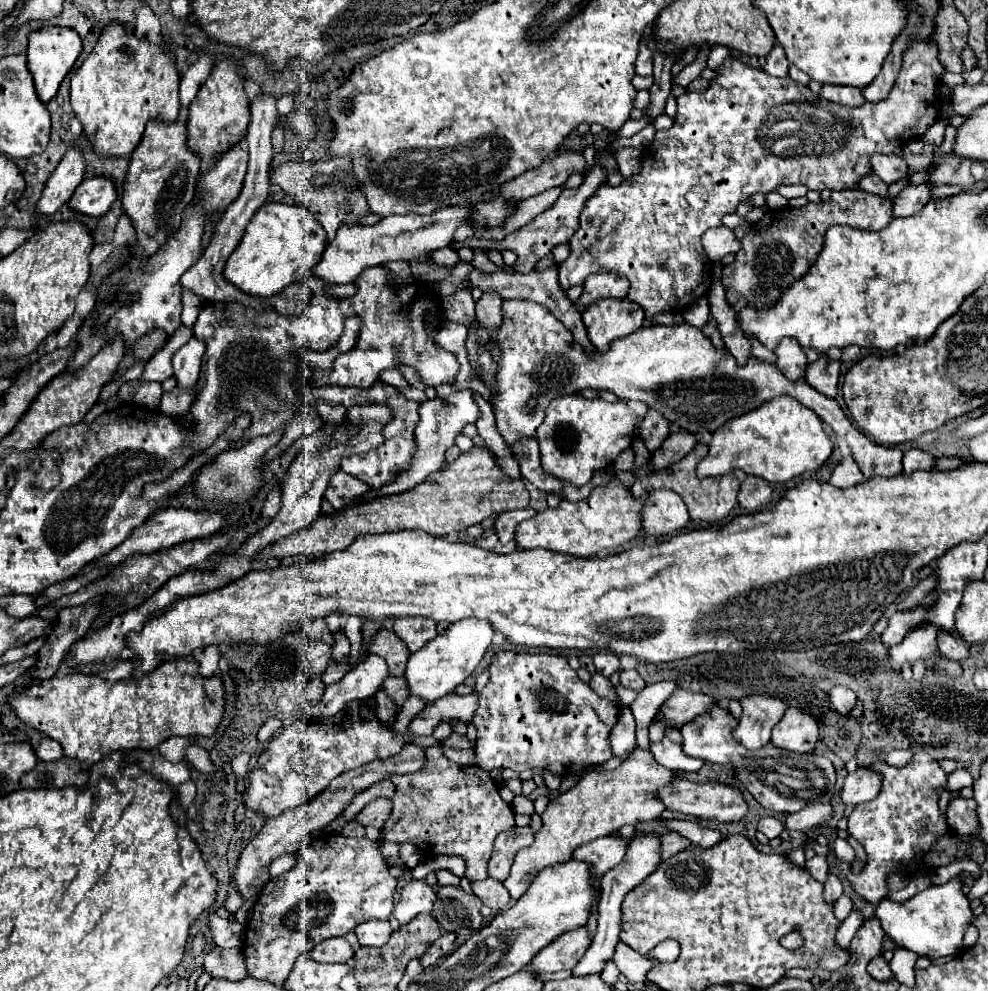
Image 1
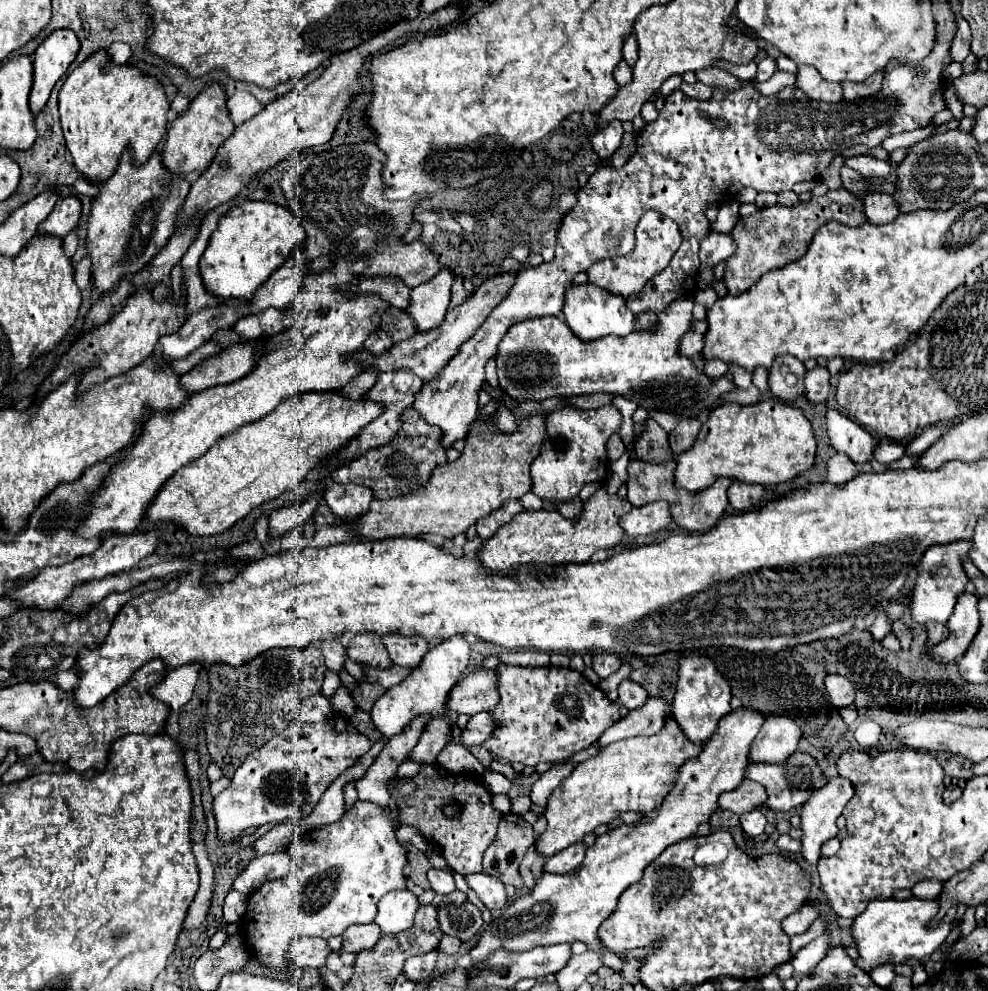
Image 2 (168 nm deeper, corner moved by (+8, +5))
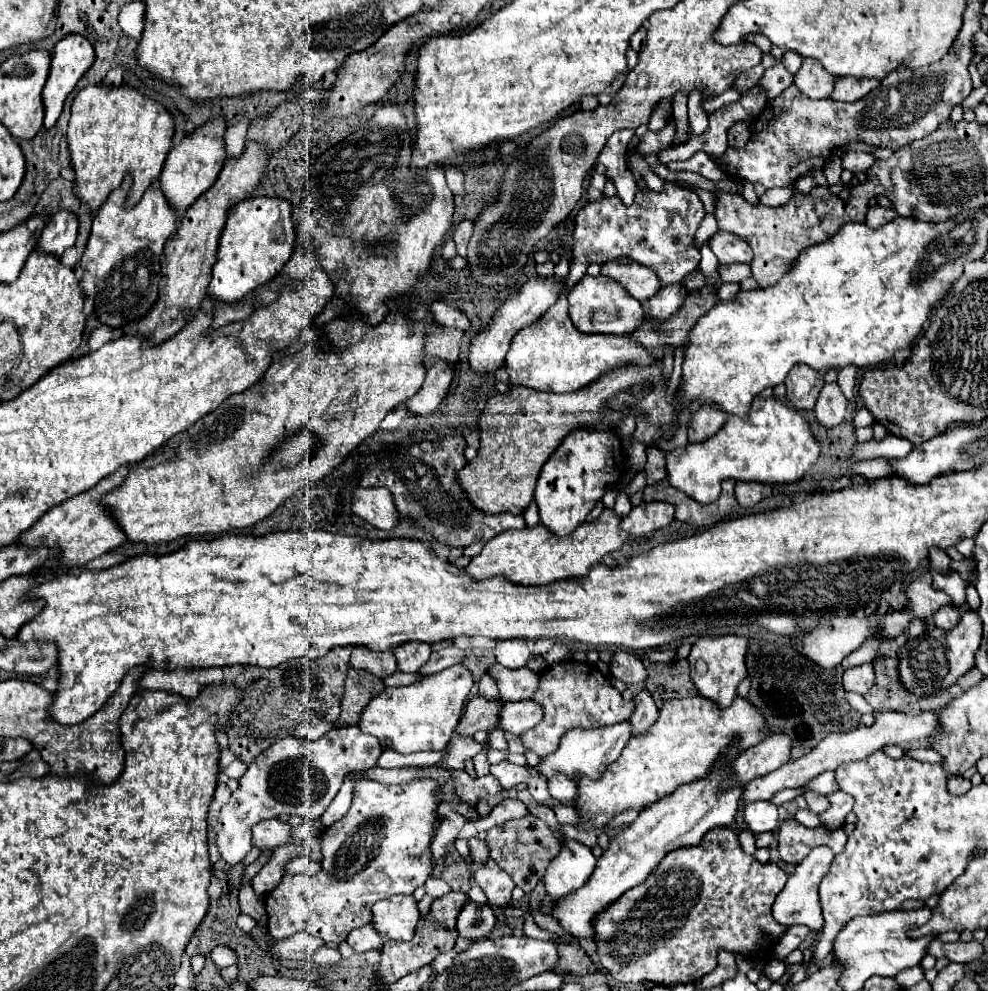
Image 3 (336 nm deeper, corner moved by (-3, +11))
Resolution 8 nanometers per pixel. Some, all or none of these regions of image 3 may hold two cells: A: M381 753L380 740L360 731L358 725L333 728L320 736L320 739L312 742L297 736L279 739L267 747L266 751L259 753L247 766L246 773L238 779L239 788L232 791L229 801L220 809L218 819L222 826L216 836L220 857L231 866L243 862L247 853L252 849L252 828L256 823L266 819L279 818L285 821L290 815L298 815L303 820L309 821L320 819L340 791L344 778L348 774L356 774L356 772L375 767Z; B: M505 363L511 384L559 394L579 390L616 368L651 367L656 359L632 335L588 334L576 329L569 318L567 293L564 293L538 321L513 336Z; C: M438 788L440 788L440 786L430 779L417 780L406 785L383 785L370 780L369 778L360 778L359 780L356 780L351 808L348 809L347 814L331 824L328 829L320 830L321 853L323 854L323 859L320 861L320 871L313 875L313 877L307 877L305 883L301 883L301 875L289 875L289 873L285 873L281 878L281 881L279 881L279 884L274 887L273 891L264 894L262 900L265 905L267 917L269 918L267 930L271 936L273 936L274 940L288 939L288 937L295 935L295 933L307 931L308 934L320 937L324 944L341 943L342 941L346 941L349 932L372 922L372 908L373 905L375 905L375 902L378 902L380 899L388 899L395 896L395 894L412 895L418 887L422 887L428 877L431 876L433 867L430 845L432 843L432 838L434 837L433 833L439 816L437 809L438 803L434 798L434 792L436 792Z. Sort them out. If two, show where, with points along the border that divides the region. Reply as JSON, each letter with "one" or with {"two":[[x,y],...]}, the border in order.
{"A":"one","B":"one","C":"one"}

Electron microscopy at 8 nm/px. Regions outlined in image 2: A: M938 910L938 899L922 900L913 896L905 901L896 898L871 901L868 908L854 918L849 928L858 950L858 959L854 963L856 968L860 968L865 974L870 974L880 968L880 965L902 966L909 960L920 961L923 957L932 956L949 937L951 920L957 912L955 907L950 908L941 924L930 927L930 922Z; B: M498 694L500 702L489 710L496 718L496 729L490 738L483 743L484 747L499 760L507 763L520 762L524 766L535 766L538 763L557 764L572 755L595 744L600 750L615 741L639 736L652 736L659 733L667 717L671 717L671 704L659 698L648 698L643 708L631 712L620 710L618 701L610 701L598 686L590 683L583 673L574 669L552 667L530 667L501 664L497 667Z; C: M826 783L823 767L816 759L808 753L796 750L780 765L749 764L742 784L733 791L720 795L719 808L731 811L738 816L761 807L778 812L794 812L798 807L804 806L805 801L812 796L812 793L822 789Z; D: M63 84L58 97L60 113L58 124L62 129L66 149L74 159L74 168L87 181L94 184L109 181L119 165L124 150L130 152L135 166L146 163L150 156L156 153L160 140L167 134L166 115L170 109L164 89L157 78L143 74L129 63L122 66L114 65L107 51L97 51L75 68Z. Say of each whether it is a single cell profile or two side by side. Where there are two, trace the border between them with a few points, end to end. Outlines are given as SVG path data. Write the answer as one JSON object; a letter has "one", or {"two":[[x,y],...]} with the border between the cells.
{"A":"one","B":{"two":[[622,713],[613,724],[608,726],[599,735],[594,741],[595,743]]},"C":{"two":[[745,779],[756,780],[766,789],[767,798],[764,802],[765,806]]},"D":"one"}

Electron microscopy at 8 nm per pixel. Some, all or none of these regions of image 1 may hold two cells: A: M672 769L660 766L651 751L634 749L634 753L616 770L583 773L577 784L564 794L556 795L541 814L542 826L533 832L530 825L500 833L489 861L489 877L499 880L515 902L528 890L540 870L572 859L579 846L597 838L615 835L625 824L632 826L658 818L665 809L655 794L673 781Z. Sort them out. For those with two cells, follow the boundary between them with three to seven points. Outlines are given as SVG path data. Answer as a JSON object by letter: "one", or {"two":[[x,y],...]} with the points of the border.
{"A":{"two":[[534,832],[532,843],[523,847],[513,857],[509,871],[501,881]]}}

